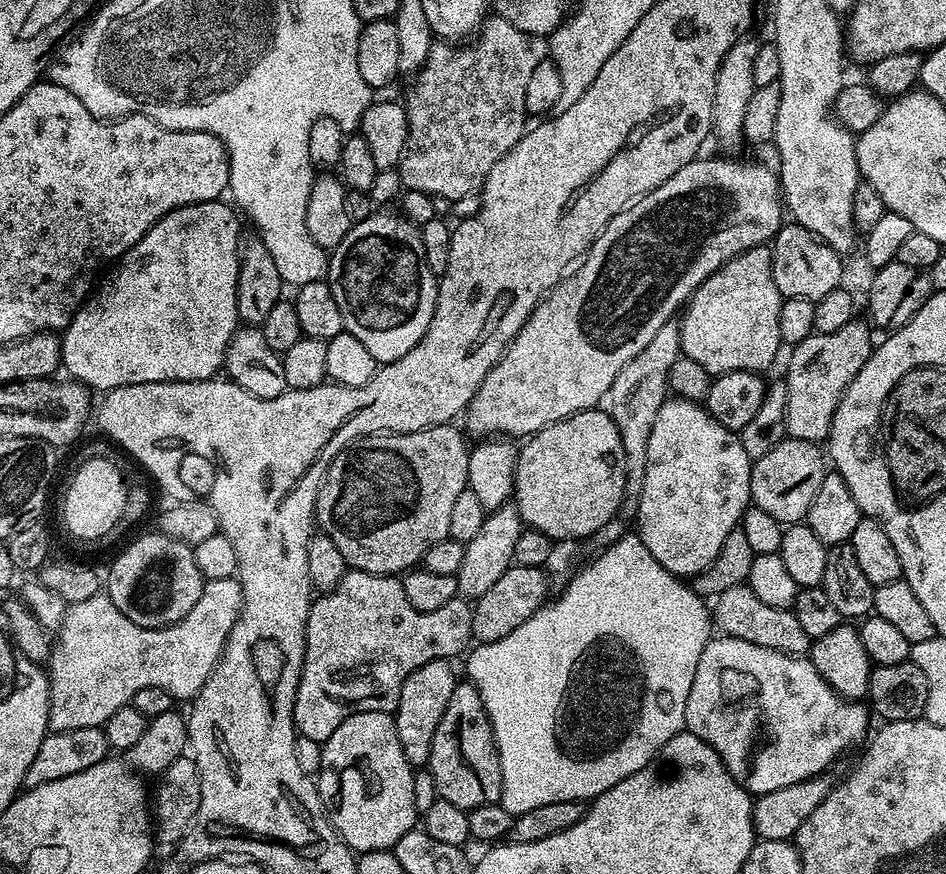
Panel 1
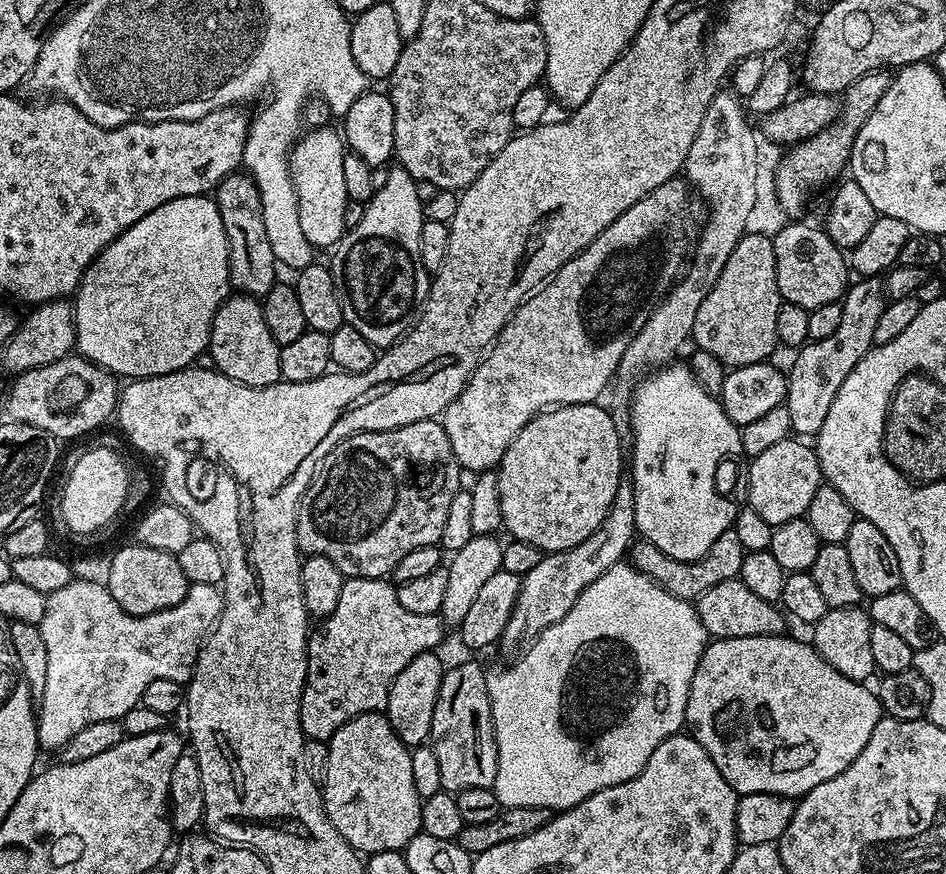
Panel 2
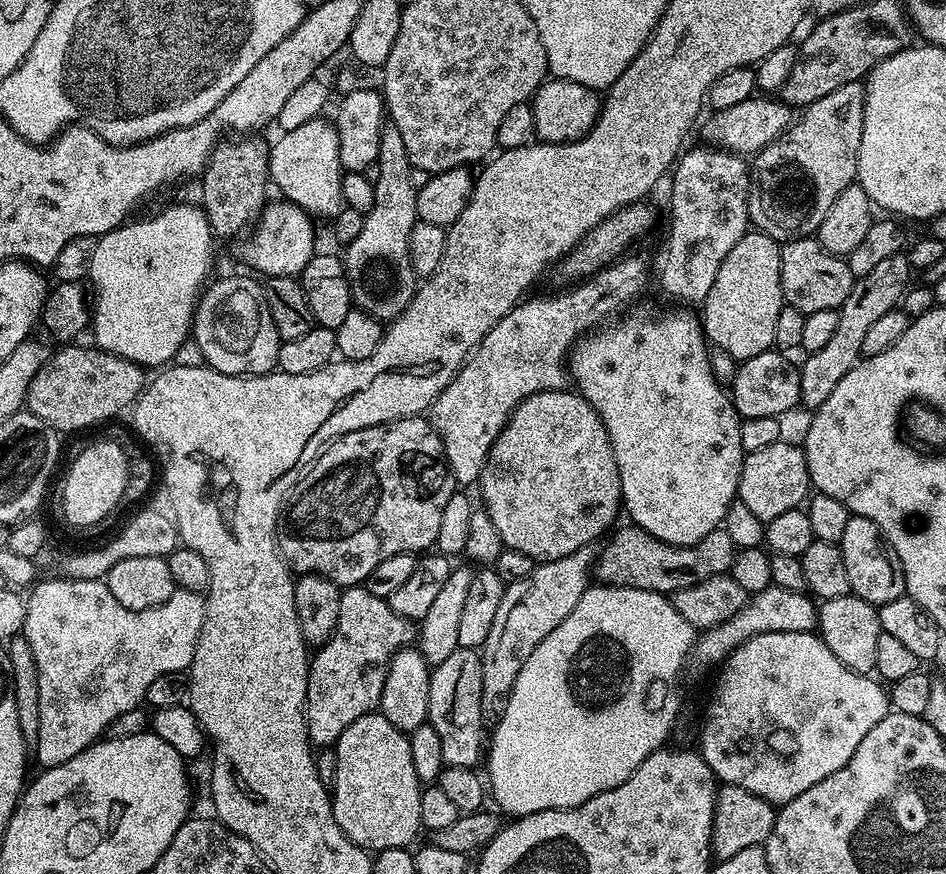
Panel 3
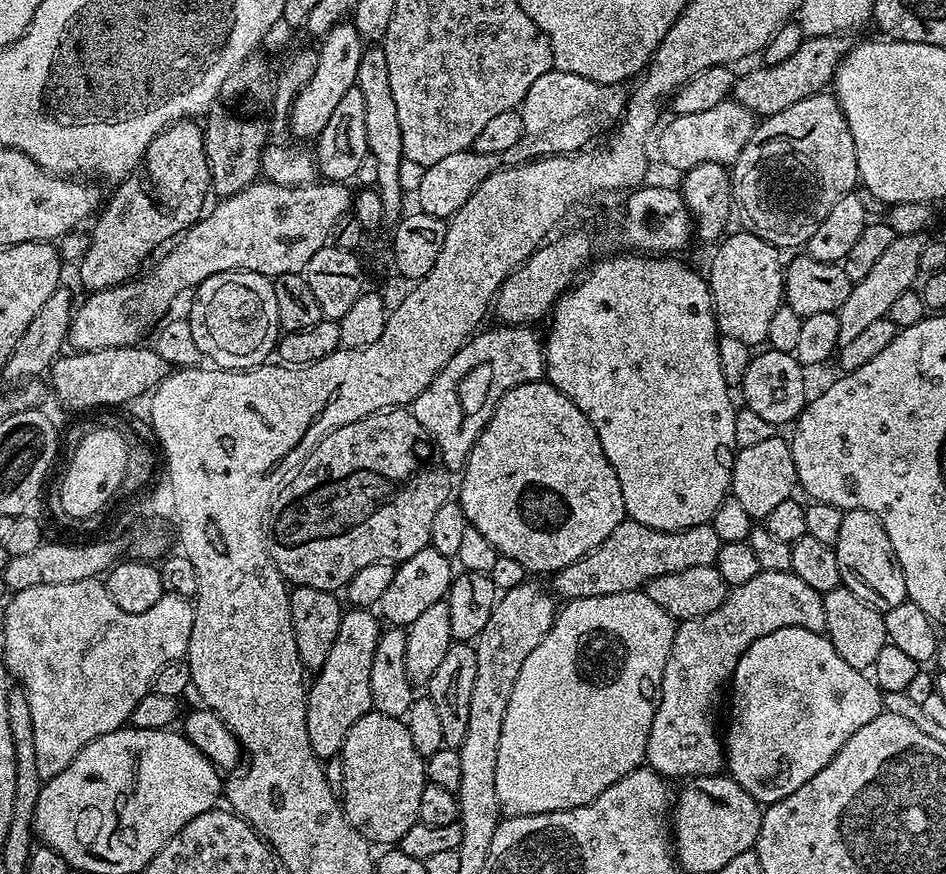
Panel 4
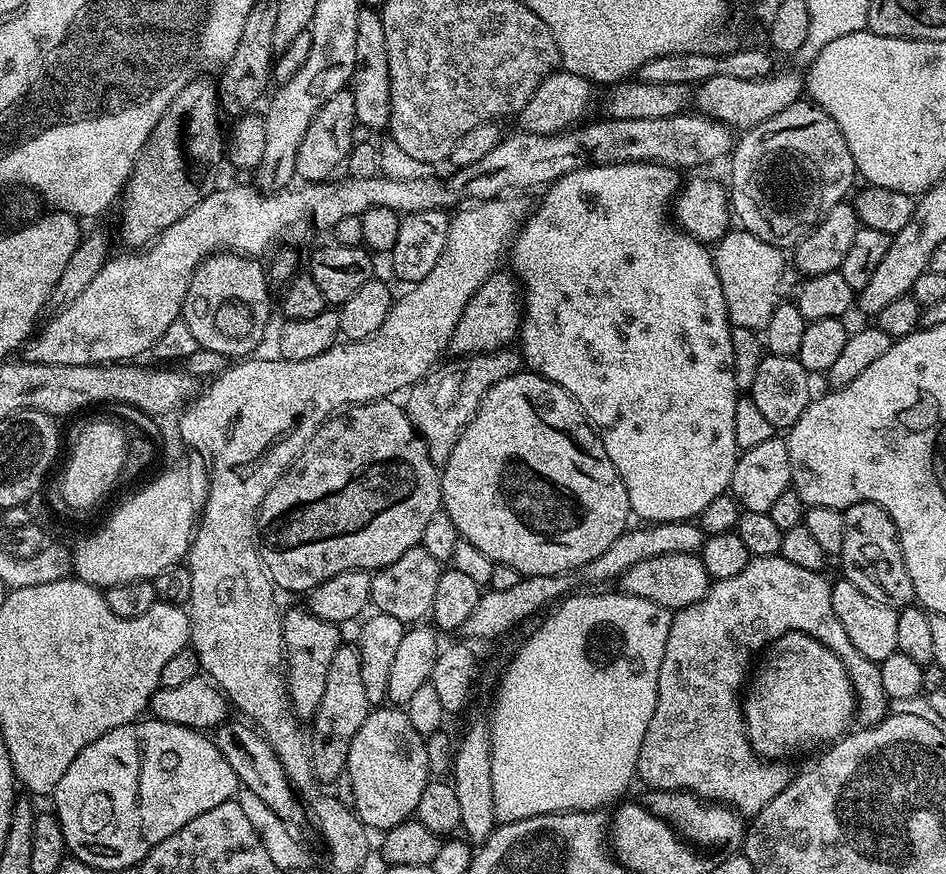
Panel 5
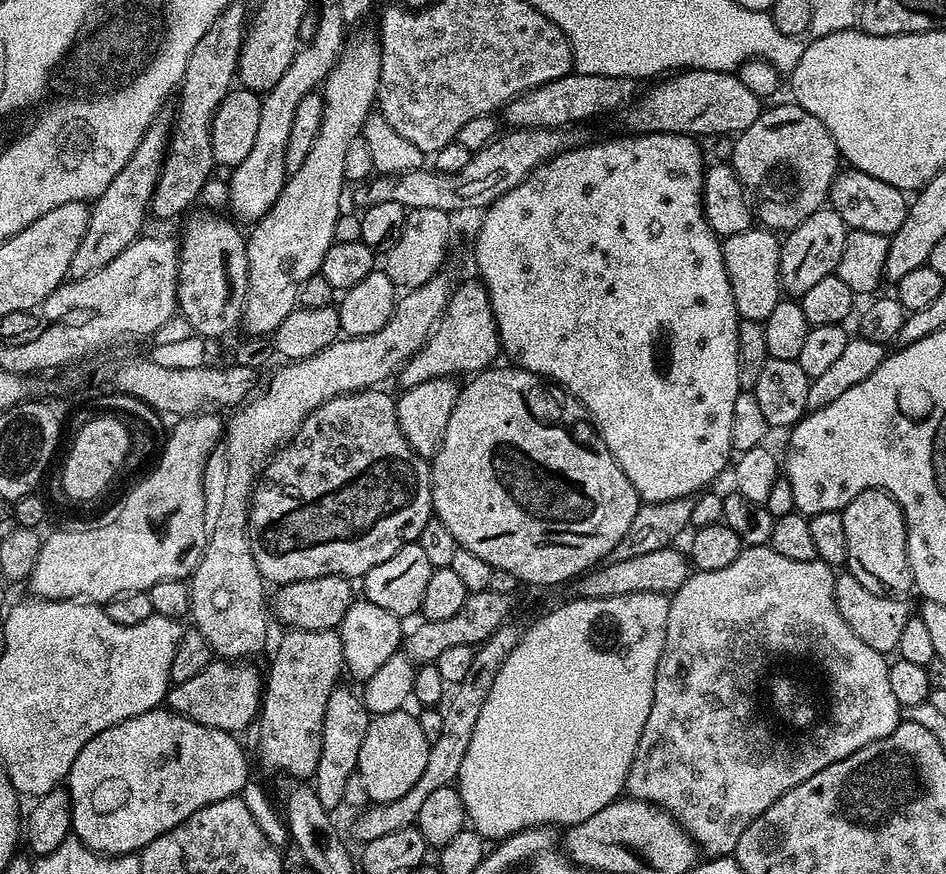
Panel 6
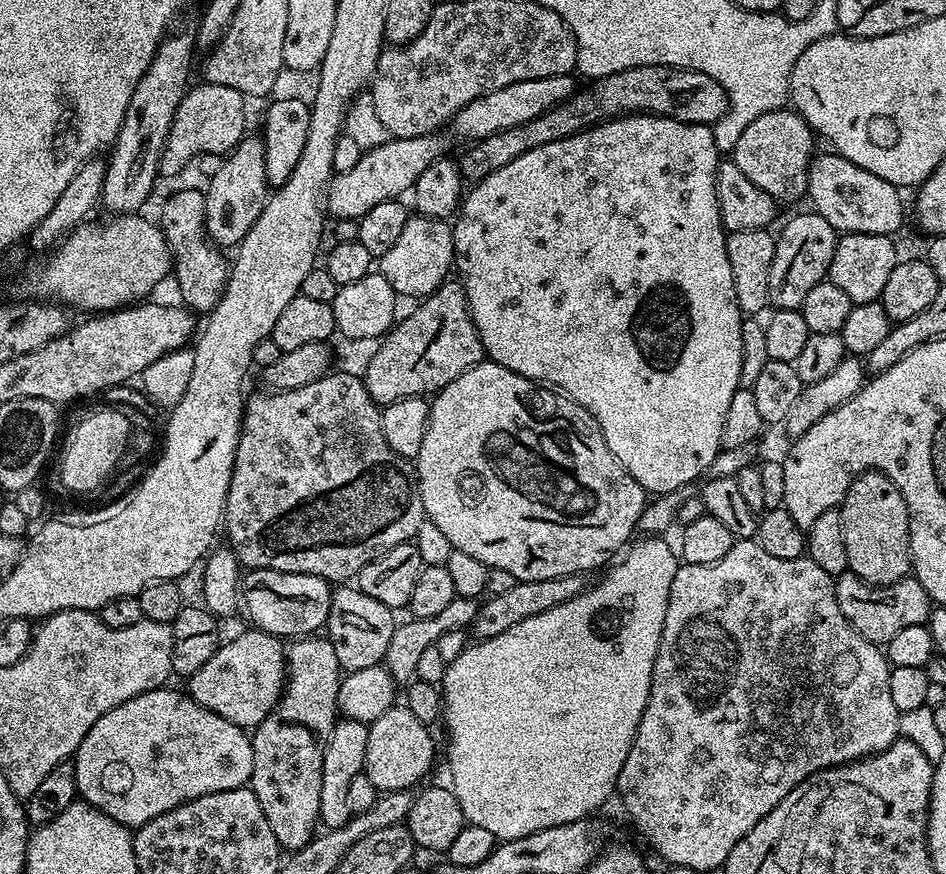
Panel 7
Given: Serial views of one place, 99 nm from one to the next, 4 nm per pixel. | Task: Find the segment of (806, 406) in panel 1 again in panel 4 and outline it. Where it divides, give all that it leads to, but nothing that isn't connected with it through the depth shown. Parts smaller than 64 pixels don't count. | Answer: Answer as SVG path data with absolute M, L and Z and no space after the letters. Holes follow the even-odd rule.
M923 235L896 236L890 247L882 253L882 258L872 269L867 272L866 278L855 281L850 290L850 298L842 302L838 313L838 342L840 345L851 342L873 322L885 319L890 306L901 294L906 294L913 287L912 284L921 275L920 263L922 262L922 250L926 243Z

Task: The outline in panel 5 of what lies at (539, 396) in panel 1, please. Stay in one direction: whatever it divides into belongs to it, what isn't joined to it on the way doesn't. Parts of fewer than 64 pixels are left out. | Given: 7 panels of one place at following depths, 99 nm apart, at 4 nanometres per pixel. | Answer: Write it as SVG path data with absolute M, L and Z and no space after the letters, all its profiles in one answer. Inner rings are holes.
M516 350L456 356L451 359L437 363L427 376L423 376L406 392L406 397L408 396L406 411L410 422L424 439L430 458L437 466L443 466L450 458L450 450L454 450L454 442L458 442L462 430L478 410L490 386L502 382L502 378L510 378L522 368L522 357Z

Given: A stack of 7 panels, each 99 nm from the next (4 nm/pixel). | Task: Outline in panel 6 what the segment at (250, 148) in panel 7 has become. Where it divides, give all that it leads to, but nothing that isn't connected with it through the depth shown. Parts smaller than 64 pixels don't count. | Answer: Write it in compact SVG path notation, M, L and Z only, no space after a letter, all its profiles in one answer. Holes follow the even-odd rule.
M328 2L322 5L320 17L315 17L314 23L315 29L308 40L309 44L305 43L297 51L286 74L278 78L278 86L274 86L270 92L263 93L260 101L258 134L255 135L254 146L250 154L231 169L232 177L228 180L228 200L232 203L233 214L231 215L237 221L261 220L270 210L270 206L278 202L278 194L282 194L284 181L290 175L286 170L286 142L290 142L290 125L294 122L294 110L298 110L298 104L302 102L302 98L306 98L308 94L317 91L323 85L332 68L340 61L340 53L344 51L346 25L342 18L342 10L336 3Z

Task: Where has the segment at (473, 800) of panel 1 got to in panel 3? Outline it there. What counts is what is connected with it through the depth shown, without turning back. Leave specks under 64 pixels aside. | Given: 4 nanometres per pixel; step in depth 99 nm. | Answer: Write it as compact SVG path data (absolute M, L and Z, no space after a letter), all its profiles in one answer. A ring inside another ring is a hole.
M458 647L446 662L432 668L427 723L434 726L442 745L442 758L450 767L475 769L486 756L486 717L482 710L482 662L474 648Z

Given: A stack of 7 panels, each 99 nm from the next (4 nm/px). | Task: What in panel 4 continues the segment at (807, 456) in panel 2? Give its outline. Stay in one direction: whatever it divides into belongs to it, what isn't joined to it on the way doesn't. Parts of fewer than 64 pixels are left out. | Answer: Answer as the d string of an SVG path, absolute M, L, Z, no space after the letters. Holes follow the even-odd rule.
M777 434L766 438L766 442L757 442L754 446L746 446L739 449L732 463L732 487L730 489L731 499L737 500L753 518L766 518L770 510L774 510L782 502L793 499L797 491L796 471L794 470L794 454L792 453L791 443L782 438L783 435Z

